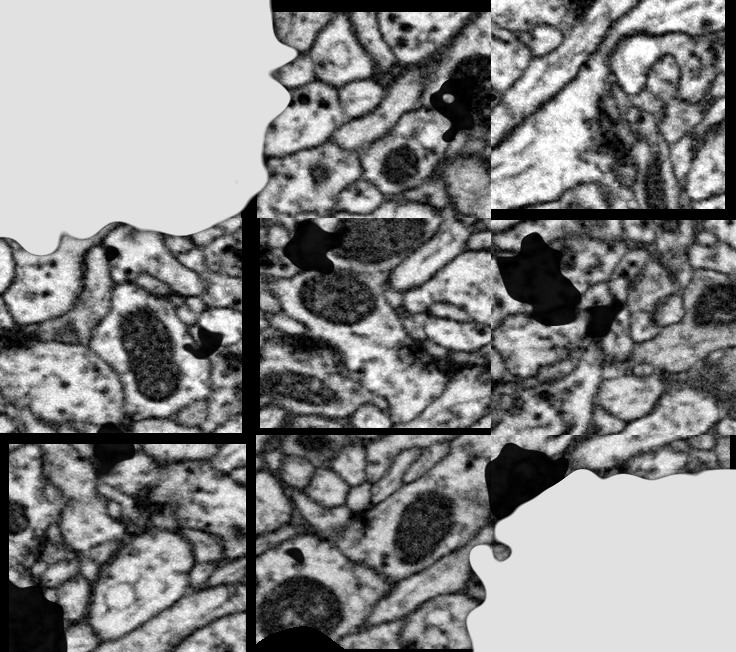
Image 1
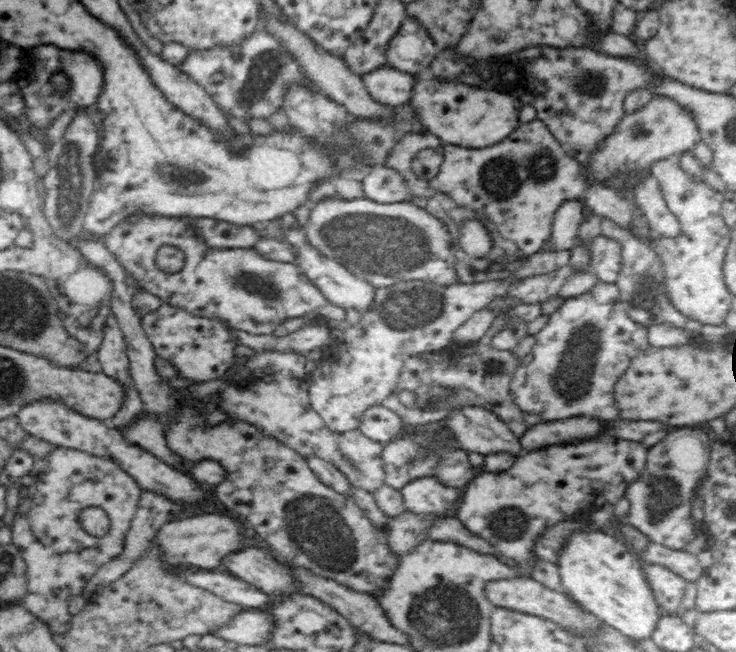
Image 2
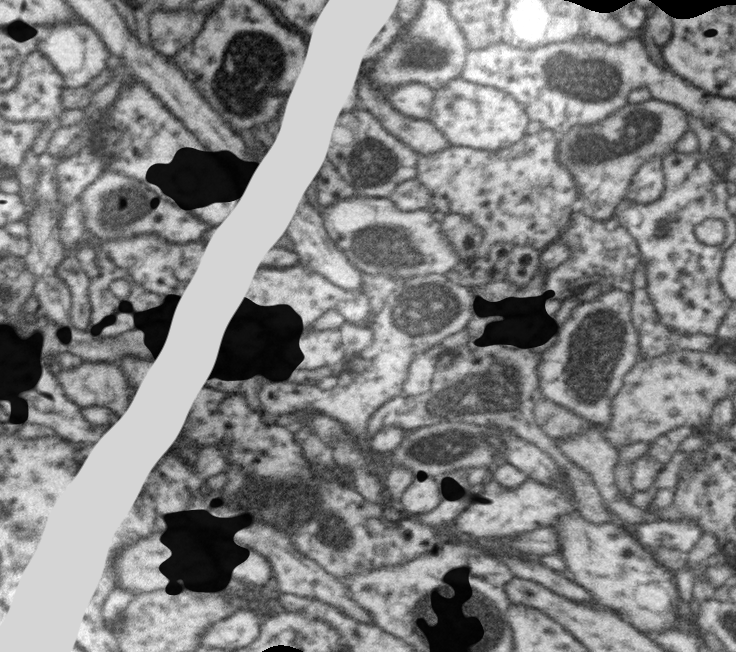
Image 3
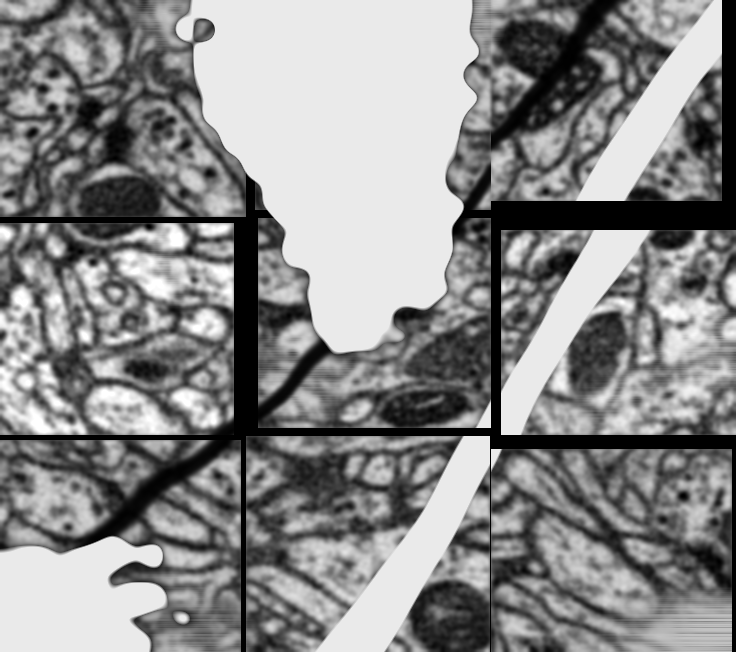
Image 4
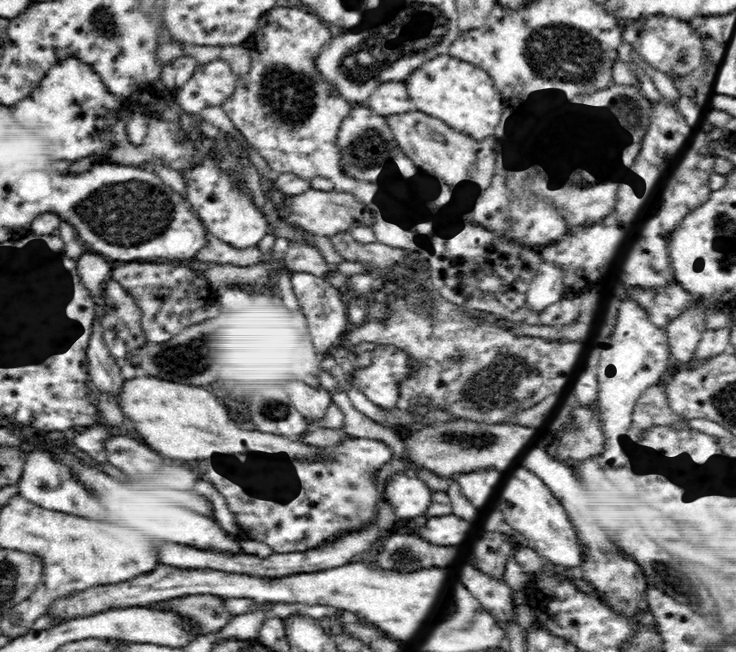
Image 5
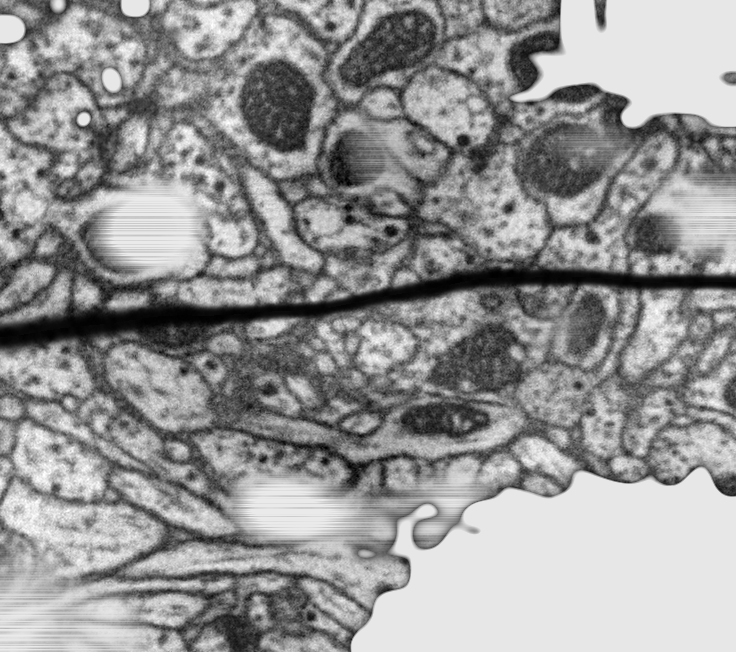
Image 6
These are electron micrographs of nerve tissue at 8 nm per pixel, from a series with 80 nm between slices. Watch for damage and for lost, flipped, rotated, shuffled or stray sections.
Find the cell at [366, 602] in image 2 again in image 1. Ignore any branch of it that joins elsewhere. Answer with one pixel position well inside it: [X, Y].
[452, 573]

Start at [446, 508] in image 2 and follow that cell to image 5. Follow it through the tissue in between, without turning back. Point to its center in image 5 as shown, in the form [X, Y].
[411, 496]

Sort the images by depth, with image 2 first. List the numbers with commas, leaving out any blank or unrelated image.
2, 1, 3, 4, 6, 5

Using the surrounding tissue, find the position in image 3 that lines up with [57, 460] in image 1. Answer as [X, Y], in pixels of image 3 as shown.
[704, 460]

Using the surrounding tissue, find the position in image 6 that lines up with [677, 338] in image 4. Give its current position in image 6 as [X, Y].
[662, 309]

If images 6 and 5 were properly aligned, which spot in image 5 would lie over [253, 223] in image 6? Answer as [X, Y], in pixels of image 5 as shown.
[259, 212]

